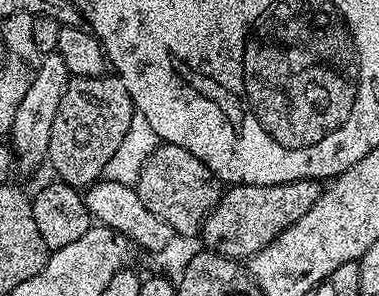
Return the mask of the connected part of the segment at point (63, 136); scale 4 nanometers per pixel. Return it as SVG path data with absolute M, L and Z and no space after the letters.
M114 74L76 76L68 79L67 89L51 123L47 160L58 179L71 188L86 189L104 175L106 163L116 153L128 133L135 114L135 103Z

